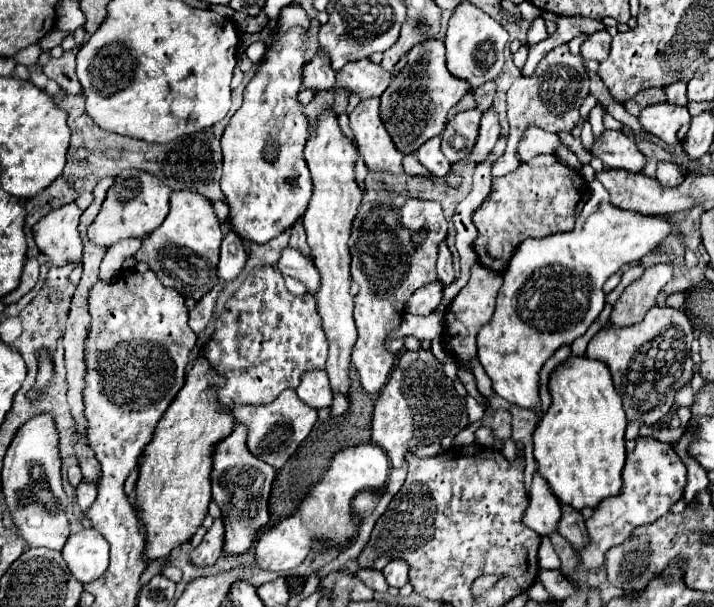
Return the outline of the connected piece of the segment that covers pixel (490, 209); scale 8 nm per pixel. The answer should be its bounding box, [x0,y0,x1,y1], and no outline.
[473,154,585,274]

